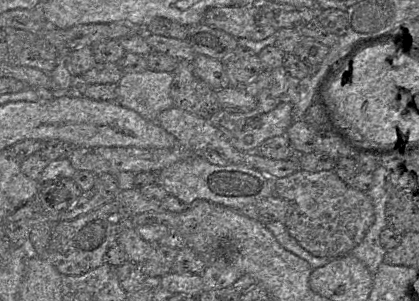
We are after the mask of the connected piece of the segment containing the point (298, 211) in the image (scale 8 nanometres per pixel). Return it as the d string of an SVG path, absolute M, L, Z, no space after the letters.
M300 169L275 180L275 195L292 205L292 214L284 224L289 234L317 257L340 257L351 253L375 219L369 195L345 183L334 170L308 172Z

